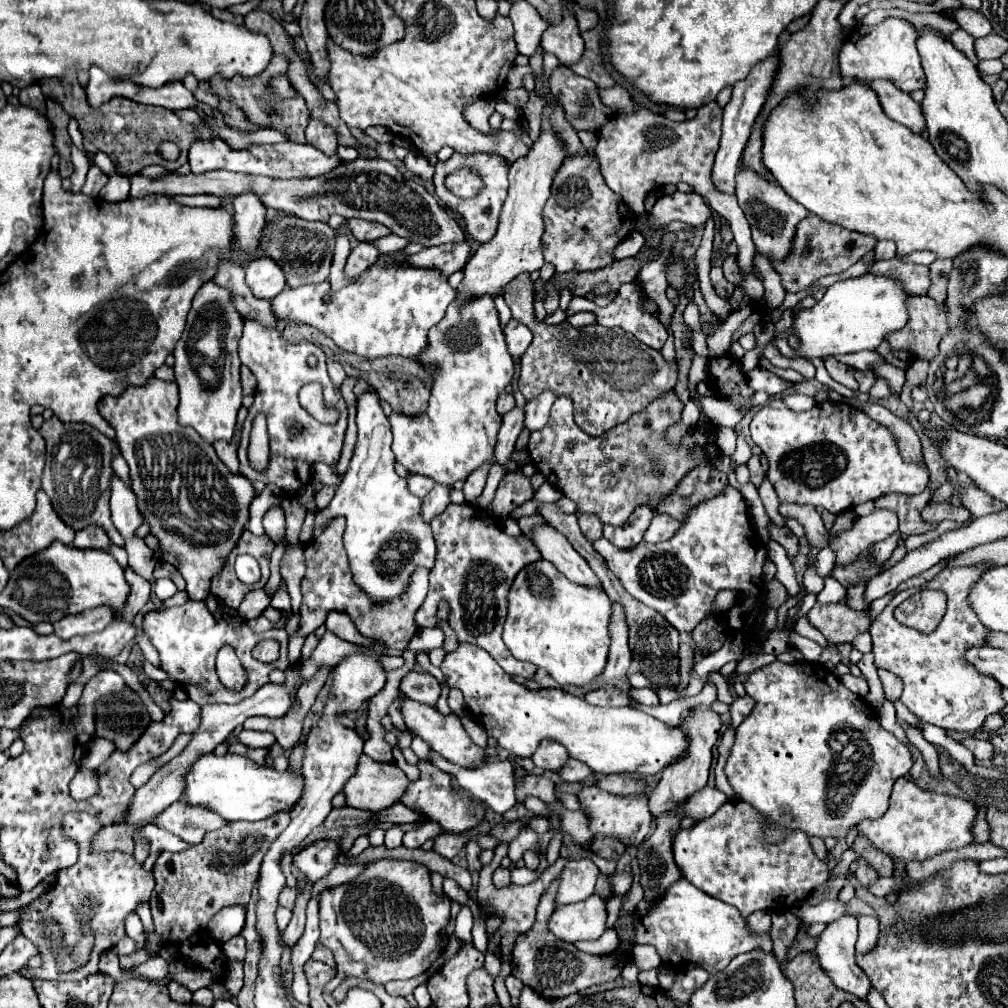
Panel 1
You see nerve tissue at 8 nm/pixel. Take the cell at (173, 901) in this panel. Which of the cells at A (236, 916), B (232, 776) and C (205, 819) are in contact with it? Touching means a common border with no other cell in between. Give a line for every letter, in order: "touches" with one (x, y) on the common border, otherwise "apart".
A: touches (221, 909)
B: touches (260, 819)
C: touches (211, 831)

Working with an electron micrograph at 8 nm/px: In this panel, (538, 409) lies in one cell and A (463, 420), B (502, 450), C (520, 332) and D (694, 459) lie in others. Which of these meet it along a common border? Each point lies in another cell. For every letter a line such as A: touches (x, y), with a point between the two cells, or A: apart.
A: apart
B: touches (524, 417)
C: apart
D: touches (548, 417)

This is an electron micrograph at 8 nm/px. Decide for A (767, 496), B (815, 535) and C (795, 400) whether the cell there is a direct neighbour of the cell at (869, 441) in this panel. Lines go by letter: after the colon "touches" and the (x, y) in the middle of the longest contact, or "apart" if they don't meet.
A: touches (767, 476)
B: touches (798, 503)
C: touches (794, 409)

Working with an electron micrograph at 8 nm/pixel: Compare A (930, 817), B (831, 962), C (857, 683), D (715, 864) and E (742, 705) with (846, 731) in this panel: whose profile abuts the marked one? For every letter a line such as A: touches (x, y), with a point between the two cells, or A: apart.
A: touches (887, 808)
B: apart
C: touches (849, 689)
D: touches (765, 825)
E: touches (751, 710)

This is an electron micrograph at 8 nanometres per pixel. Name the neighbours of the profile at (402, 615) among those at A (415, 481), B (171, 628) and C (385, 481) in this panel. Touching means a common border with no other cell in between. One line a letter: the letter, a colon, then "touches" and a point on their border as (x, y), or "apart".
A: apart
B: touches (287, 651)
C: touches (351, 570)

